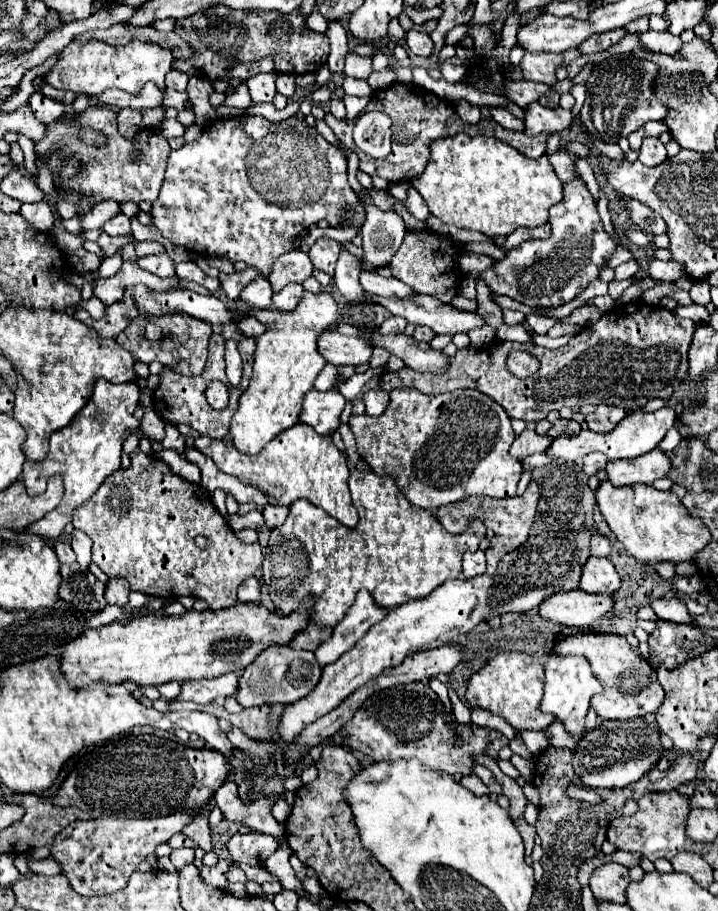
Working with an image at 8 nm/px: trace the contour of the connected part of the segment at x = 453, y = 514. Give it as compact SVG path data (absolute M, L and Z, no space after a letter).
M530 482L526 492L522 496L514 496L514 498L502 498L502 500L496 500L496 498L488 498L488 496L470 496L458 504L448 504L446 508L438 508L436 510L436 516L440 520L440 524L452 532L452 534L462 534L474 520L482 520L486 528L494 530L494 540L490 544L490 548L486 550L486 558L488 558L488 570L486 574L488 576L494 576L496 574L496 566L498 562L502 560L504 554L508 552L514 552L516 548L520 548L526 540L528 540L528 532L530 532L530 526L534 522L534 512L536 512L536 504L538 504L538 498L540 498L540 490L538 490L538 484L536 482Z

